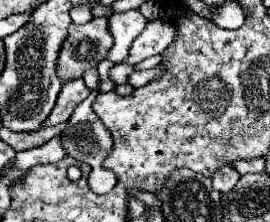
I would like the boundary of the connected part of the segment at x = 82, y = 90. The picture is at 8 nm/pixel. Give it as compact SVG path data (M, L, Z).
M82 78L66 82L66 84L62 86L60 94L58 94L58 100L56 100L56 106L54 106L52 114L44 120L44 128L46 128L46 126L60 124L60 122L66 122L66 120L72 116L72 110L76 108L76 104L80 104L88 94L90 94L90 92L88 92L88 88L84 86Z

